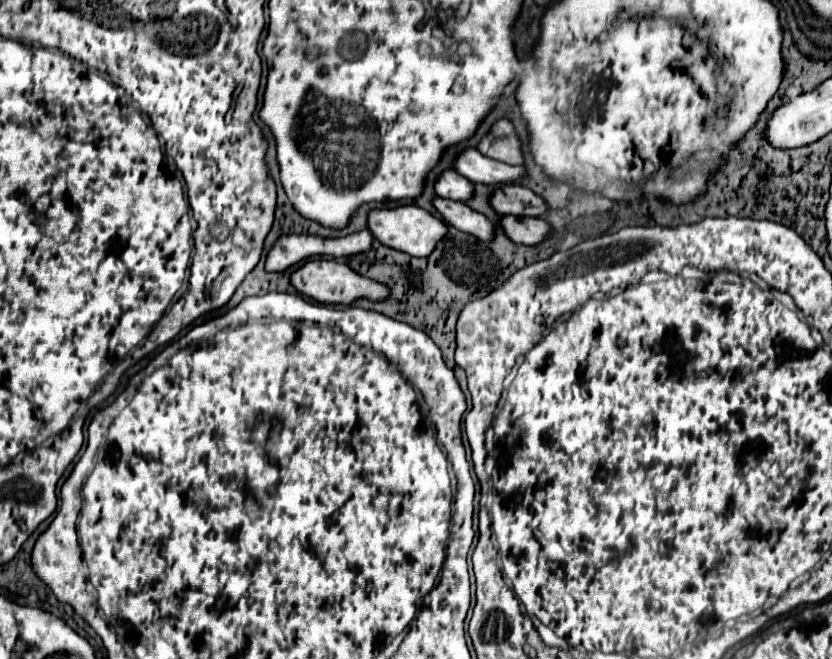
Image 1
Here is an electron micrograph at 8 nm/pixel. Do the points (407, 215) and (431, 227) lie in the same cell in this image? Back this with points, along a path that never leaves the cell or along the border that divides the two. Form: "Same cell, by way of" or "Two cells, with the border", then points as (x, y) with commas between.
Same cell, by way of (417, 226)

